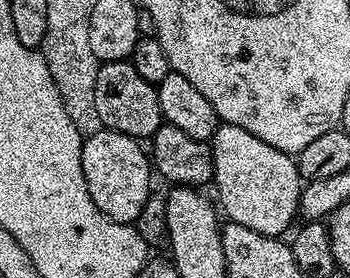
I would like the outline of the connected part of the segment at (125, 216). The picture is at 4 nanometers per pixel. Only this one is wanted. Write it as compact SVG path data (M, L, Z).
M107 129L84 139L82 173L86 177L90 197L94 197L94 205L98 205L98 209L115 223L135 224L142 213L142 205L146 205L153 190L154 168L149 152L140 147L143 147L141 140Z

